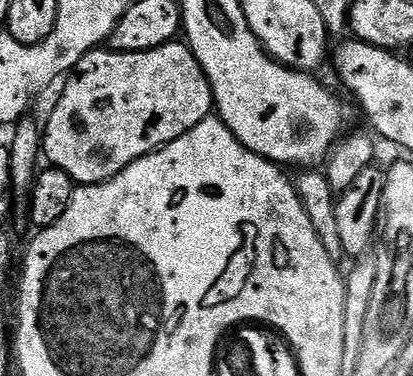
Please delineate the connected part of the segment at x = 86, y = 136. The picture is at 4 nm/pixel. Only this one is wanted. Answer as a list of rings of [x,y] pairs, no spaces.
[[[179,40],[132,54],[117,54],[110,48],[91,50],[76,64],[62,86],[63,91],[41,134],[41,150],[54,169],[65,172],[80,186],[96,186],[109,181],[129,168],[129,164],[197,128],[213,110],[209,80],[191,47]]]

